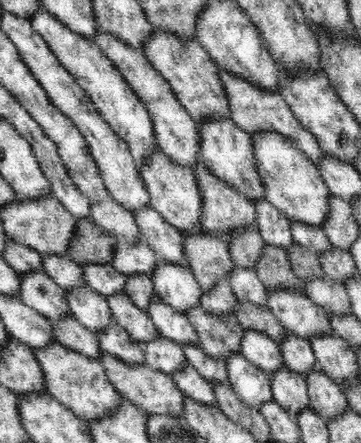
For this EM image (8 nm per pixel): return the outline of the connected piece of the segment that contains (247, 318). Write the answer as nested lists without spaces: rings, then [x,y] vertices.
[[[239,302],[233,308],[233,314],[238,318],[245,330],[255,330],[265,333],[277,344],[287,338],[286,328],[267,306],[259,306],[250,302]]]

